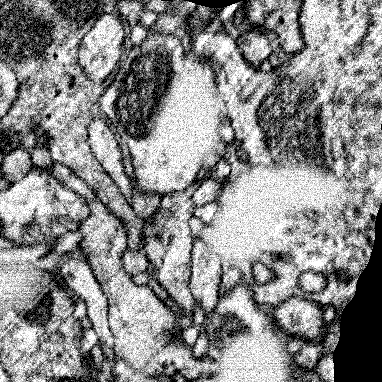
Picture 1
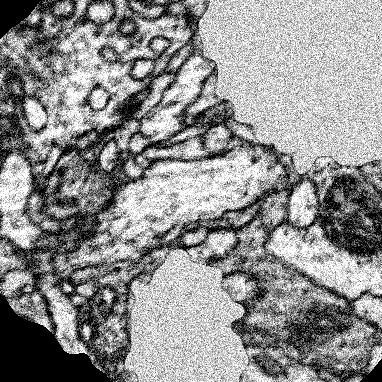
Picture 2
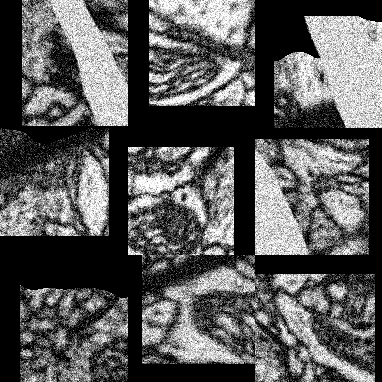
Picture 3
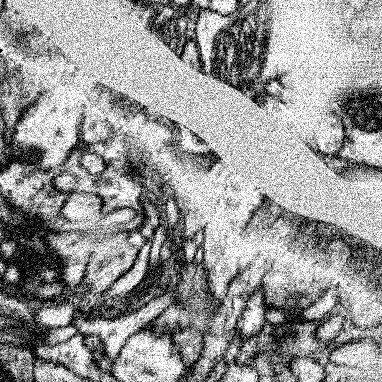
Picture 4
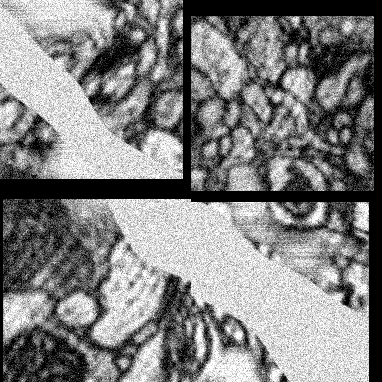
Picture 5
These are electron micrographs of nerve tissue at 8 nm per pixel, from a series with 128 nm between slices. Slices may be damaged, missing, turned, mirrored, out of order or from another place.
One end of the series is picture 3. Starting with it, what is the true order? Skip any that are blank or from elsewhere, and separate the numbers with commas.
3, 5, 4, 2, 1

